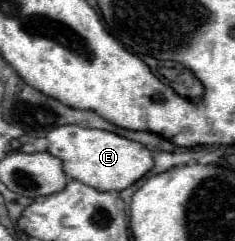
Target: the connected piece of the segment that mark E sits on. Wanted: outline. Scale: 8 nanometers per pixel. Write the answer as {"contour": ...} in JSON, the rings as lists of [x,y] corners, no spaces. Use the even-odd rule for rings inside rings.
{"contour":[[[75,124],[57,126],[47,134],[47,142],[49,142],[47,150],[63,160],[63,168],[67,176],[103,192],[111,192],[111,190],[121,192],[131,184],[135,184],[153,168],[151,152],[143,144],[107,130],[81,128]]]}

